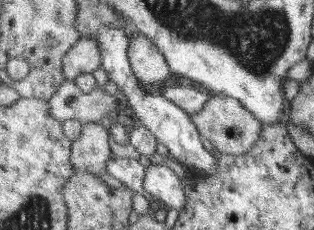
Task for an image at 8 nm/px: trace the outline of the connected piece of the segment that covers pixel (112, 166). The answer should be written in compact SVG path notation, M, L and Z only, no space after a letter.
M112 154L111 158L107 161L107 168L105 164L105 169L107 170L108 174L118 179L122 183L122 185L124 185L123 187L128 187L128 189L130 189L131 191L143 196L147 201L153 201L156 204L162 204L159 198L152 197L143 188L145 168L141 164L139 164L135 159L121 158Z

